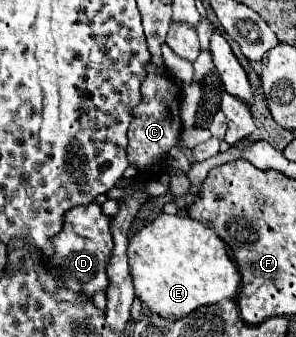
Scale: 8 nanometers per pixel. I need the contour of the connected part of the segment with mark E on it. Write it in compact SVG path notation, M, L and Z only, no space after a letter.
M159 215L153 223L137 231L127 247L135 295L155 315L185 317L201 305L219 303L239 293L241 275L225 251L225 243L207 227L191 217Z

